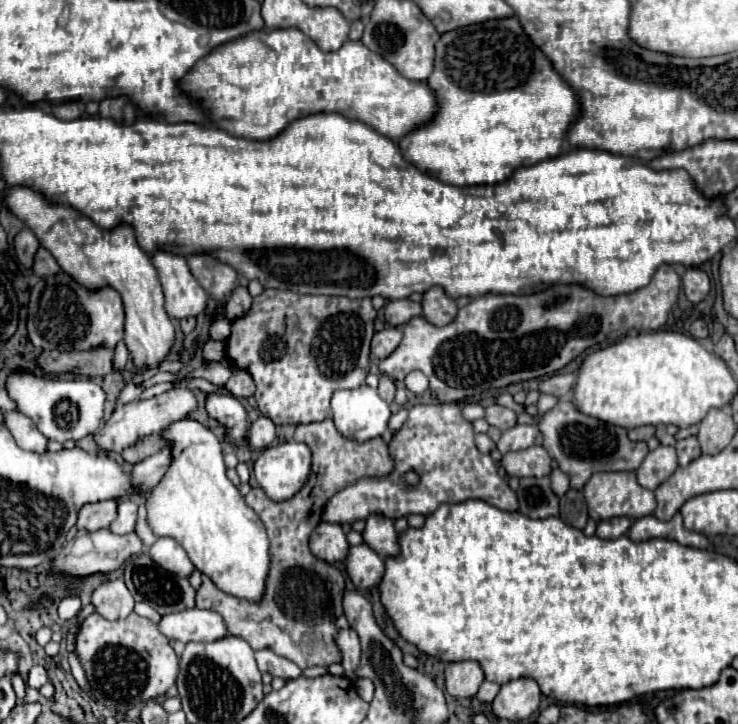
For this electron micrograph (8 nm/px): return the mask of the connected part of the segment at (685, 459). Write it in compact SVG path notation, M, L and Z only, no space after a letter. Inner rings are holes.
M690 436L690 438L686 438L686 440L678 440L676 452L678 452L678 464L680 464L680 466L686 466L686 464L690 464L692 460L696 460L696 458L700 456L700 446L698 446L696 436Z

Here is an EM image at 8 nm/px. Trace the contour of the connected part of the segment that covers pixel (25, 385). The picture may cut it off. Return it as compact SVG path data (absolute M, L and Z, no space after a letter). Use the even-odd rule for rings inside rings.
M14 368L6 378L8 396L14 400L16 408L30 416L38 430L52 440L80 440L88 434L94 434L104 416L106 392L94 378L76 378L60 380L54 376L36 376L30 370Z

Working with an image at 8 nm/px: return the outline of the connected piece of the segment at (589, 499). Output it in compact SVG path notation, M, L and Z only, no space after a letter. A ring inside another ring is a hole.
M598 472L586 482L586 486L582 488L582 494L586 498L588 514L596 522L608 520L612 516L632 516L632 520L638 520L638 518L650 516L656 508L654 492L642 488L636 482L634 472Z

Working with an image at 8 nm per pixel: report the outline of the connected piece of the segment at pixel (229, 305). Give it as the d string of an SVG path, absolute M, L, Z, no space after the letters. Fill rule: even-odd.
M238 286L238 288L226 298L226 314L228 314L228 320L234 320L234 318L242 316L244 312L248 312L250 304L252 304L252 296L248 294L248 288Z

